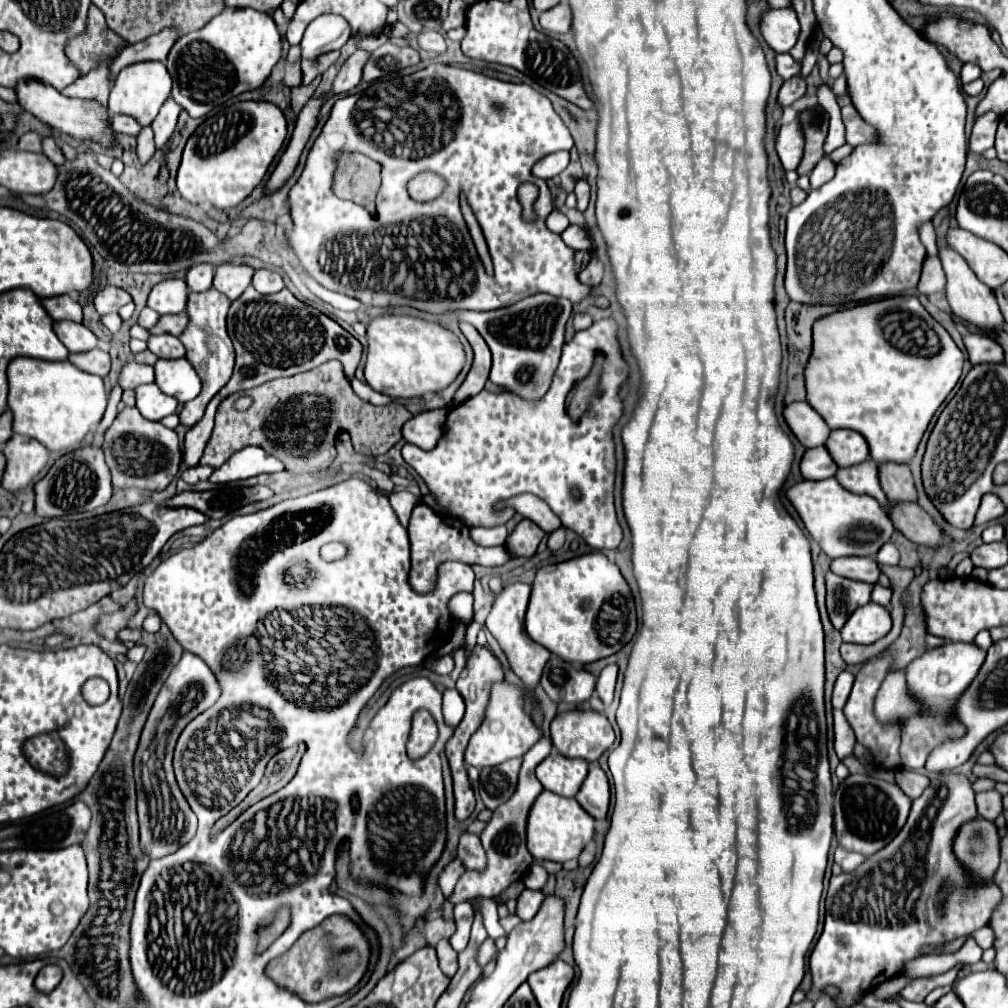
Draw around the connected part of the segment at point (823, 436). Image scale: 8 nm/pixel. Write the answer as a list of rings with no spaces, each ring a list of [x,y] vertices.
[[[791,402],[783,408],[783,418],[795,438],[805,446],[805,448],[817,448],[823,446],[825,440],[829,438],[829,426],[825,420],[813,412],[813,408],[807,402]]]

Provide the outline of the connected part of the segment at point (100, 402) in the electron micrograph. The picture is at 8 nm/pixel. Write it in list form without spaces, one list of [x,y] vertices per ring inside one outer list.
[[[13,358],[7,368],[9,396],[7,406],[13,412],[13,432],[39,440],[55,452],[73,452],[91,434],[107,406],[107,390],[99,376],[75,368],[69,360],[49,362],[39,358]]]

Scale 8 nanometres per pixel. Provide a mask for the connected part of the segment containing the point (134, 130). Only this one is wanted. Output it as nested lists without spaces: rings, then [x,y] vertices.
[[[109,112],[109,120],[111,120],[111,128],[117,130],[117,132],[133,134],[133,136],[137,136],[141,132],[141,126],[133,118],[129,118],[129,116],[119,116],[119,114]]]

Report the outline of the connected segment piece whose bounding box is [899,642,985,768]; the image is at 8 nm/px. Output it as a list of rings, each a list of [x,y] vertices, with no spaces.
[[[945,642],[939,648],[931,648],[925,656],[919,656],[907,668],[907,686],[909,692],[925,704],[925,714],[903,722],[901,726],[901,762],[903,767],[921,768],[929,752],[947,738],[957,738],[965,734],[965,728],[953,716],[953,706],[961,692],[971,684],[977,676],[981,664],[985,660],[985,650],[977,648],[977,644],[961,644],[961,642]]]

